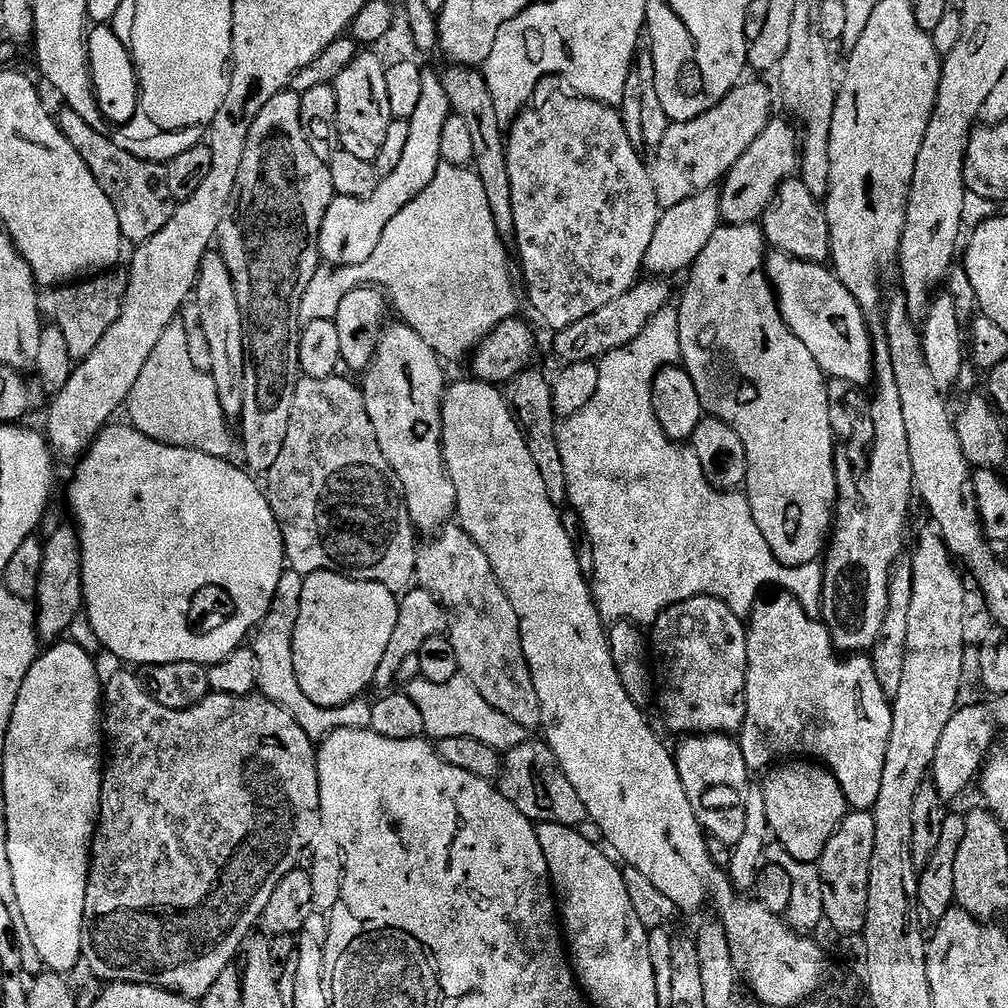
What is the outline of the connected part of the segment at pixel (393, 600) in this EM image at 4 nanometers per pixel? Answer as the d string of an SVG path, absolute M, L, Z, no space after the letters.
M315 572L305 576L302 610L298 610L298 622L294 626L294 674L298 674L302 694L323 708L340 708L351 700L363 697L364 691L373 687L382 654L386 654L386 645L394 635L399 609L397 593L386 590L386 586L381 584L354 580L338 572Z

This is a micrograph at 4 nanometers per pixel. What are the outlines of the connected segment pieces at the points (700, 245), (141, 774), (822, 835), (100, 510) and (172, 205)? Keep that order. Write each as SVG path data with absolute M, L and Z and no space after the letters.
M719 187L707 188L686 198L686 202L678 202L678 206L663 209L654 230L654 239L650 242L650 250L646 250L643 271L656 278L672 278L668 276L675 272L687 273L698 254L706 250L706 242L714 238L721 226Z
M124 670L128 672L116 672L112 677L107 677L106 683L102 688L102 731L106 737L106 763L103 765L104 781L102 782L102 790L100 791L100 819L96 825L96 835L92 837L92 855L88 865L88 885L86 886L86 910L84 911L84 929L82 930L82 957L83 963L88 963L88 968L103 982L115 982L118 984L149 984L155 988L165 988L168 992L175 992L177 996L186 996L189 1000L199 1001L201 996L206 994L206 990L210 990L210 986L214 986L214 981L222 974L222 970L233 967L232 960L241 955L242 949L249 936L253 935L252 928L261 923L264 911L266 910L266 902L270 902L270 894L274 894L274 889L278 887L278 882L282 882L282 878L286 878L286 874L290 874L301 863L300 859L304 856L304 851L308 847L311 849L317 843L320 835L320 791L318 790L318 762L316 754L317 745L311 736L306 735L302 730L302 726L298 726L298 722L294 722L294 718L286 710L279 708L274 702L264 699L259 694L251 696L231 696L230 694L218 694L212 692L202 702L198 702L193 708L186 710L170 710L166 706L162 706L153 698L148 689L144 687L143 679L139 675L136 676L135 671Z
M784 762L773 767L764 778L762 787L771 835L783 848L790 850L798 862L816 864L826 850L826 842L830 842L850 811L838 778L819 762Z
M117 423L115 426L103 428L99 436L93 444L90 445L87 452L84 453L82 459L75 465L76 481L72 484L72 510L70 512L76 515L74 521L75 527L78 529L80 538L80 557L82 558L82 586L84 587L84 608L90 626L94 630L94 634L98 634L101 645L105 649L109 648L114 655L120 660L125 660L125 665L136 666L132 664L140 664L139 666L147 666L149 664L165 664L166 662L198 662L205 666L211 666L222 662L222 658L226 658L236 648L241 647L255 633L256 629L260 627L260 623L266 618L266 614L270 610L270 606L274 602L274 590L278 590L278 582L282 578L282 574L286 570L286 557L284 555L284 539L280 533L280 524L274 518L272 507L268 505L268 497L265 489L260 488L255 484L253 477L249 475L243 467L235 468L231 464L231 459L222 456L211 456L205 452L199 452L193 448L183 448L182 446L170 446L163 444L157 440L151 440L146 434L142 434L138 429L129 426L127 423Z
M64 106L61 109L58 112L58 123L62 134L66 134L70 146L78 150L90 174L94 174L98 186L102 186L106 198L110 198L114 214L118 214L121 237L127 243L129 240L132 246L139 246L154 238L154 234L158 234L166 222L170 222L177 205L166 186L167 167L163 163L143 160L130 154L113 137L112 141L108 134L86 126L84 119L74 114L72 108Z

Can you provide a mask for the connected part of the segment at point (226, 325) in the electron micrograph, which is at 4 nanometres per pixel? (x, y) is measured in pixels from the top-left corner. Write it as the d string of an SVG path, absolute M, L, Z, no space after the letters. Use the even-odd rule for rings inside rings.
M210 250L203 258L196 282L194 304L195 300L198 308L198 327L209 343L213 360L209 375L214 378L219 406L224 416L234 422L240 418L246 400L245 324L238 304L238 296L234 291L233 278L230 277L229 267L226 266L219 251Z

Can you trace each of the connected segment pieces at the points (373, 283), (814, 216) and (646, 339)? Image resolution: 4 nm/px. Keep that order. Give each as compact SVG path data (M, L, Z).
M441 163L438 174L434 174L434 182L430 182L430 186L426 186L426 190L422 190L422 194L418 194L418 198L414 202L410 202L410 206L406 206L406 210L402 210L402 214L397 214L391 221L390 226L386 226L386 230L382 230L382 242L378 242L378 250L374 250L374 254L370 254L370 258L366 258L366 262L362 262L358 266L346 266L345 268L337 268L333 270L331 267L322 266L314 274L314 278L310 282L310 286L306 286L306 290L302 294L302 306L300 307L300 318L304 324L309 324L315 320L335 320L338 314L338 306L342 306L342 298L346 298L346 294L350 294L355 288L373 287L383 290L387 299L390 301L394 312L397 312L399 319L411 326L418 334L418 338L426 338L426 346L430 346L430 350L434 350L441 361L460 360L471 357L479 344L491 334L496 327L502 322L513 319L517 315L516 307L519 306L520 300L516 297L516 284L518 288L518 280L512 277L512 268L514 272L514 264L508 261L508 248L505 237L498 234L498 226L494 226L494 214L490 214L490 201L486 198L486 189L482 187L480 175L471 167L455 168L446 163Z
M799 178L782 182L776 196L770 202L762 217L764 239L769 249L784 252L806 262L827 265L830 250L830 226L824 213L824 205Z
M669 306L658 310L658 314L648 323L646 330L642 330L642 334L638 334L638 338L634 342L601 357L598 364L598 390L595 391L594 398L578 414L567 417L558 428L562 466L566 466L567 503L570 505L571 511L580 516L581 522L585 526L585 533L589 535L590 542L593 543L594 572L590 580L590 587L596 608L600 611L600 619L605 622L631 622L637 626L651 626L667 608L678 602L686 602L695 596L718 598L722 602L726 602L726 606L730 606L730 610L734 610L736 616L748 618L751 617L752 607L760 599L762 593L771 588L792 592L794 598L798 598L798 602L806 610L806 614L819 617L823 602L823 567L819 563L815 563L788 568L782 562L778 562L778 558L774 558L770 546L766 546L766 538L762 538L762 530L758 530L758 522L754 522L754 510L750 510L747 495L740 490L721 492L713 488L711 482L708 481L708 475L704 472L702 462L698 462L696 453L692 451L691 447L671 440L662 430L662 426L658 426L658 418L655 417L653 410L653 380L662 368L673 367L681 361L680 335L678 334L679 317L680 313L675 307Z

